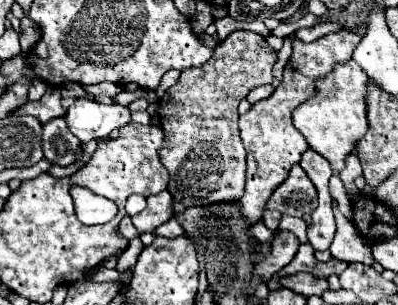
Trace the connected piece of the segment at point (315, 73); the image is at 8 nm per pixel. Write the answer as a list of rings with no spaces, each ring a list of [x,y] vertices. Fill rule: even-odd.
[[[339,30],[335,34],[327,34],[319,40],[313,40],[309,44],[301,42],[299,38],[293,40],[293,54],[285,64],[283,80],[275,88],[275,92],[259,100],[251,106],[247,114],[239,118],[241,128],[241,140],[247,150],[247,184],[245,192],[241,196],[241,208],[249,224],[255,224],[261,220],[261,214],[265,210],[265,204],[271,196],[271,192],[289,176],[289,170],[293,164],[301,160],[301,154],[309,148],[307,140],[295,132],[293,126],[293,110],[307,102],[311,96],[315,96],[317,86],[315,82],[323,76],[327,76],[337,64],[345,64],[351,60],[351,54],[355,46],[361,42],[361,36],[353,30]]]

